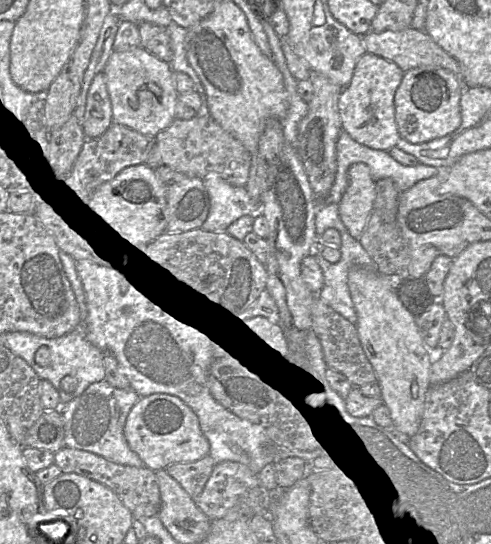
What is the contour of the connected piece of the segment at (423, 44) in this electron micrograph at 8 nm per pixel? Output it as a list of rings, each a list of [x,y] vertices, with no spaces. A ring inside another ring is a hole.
[[[412,28],[383,32],[371,30],[361,37],[366,53],[375,54],[395,63],[403,72],[420,66],[436,66],[451,71],[462,81],[461,67],[458,61],[445,52],[425,31]]]

